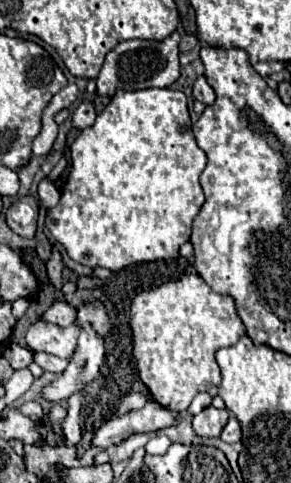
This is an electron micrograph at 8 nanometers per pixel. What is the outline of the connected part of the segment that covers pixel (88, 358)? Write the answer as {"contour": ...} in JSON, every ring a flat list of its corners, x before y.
{"contour":[[83,324,77,350,65,374,47,386,43,390,43,396,47,400,63,400,63,398,69,398,75,390,87,388,89,382,99,374,103,356,105,356,103,338,93,330,91,324]]}

